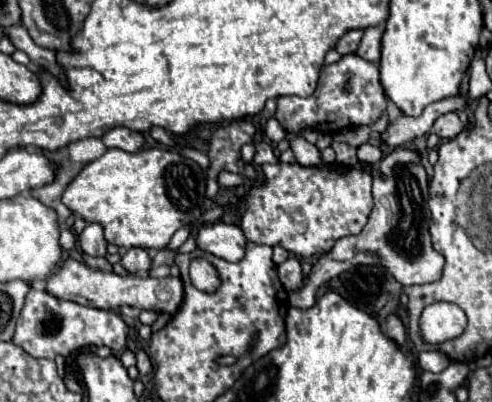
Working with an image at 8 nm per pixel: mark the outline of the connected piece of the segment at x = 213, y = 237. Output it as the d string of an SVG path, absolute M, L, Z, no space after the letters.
M214 223L200 227L196 231L196 241L200 249L230 263L236 263L244 257L244 249L248 243L244 231L238 225L228 223Z

